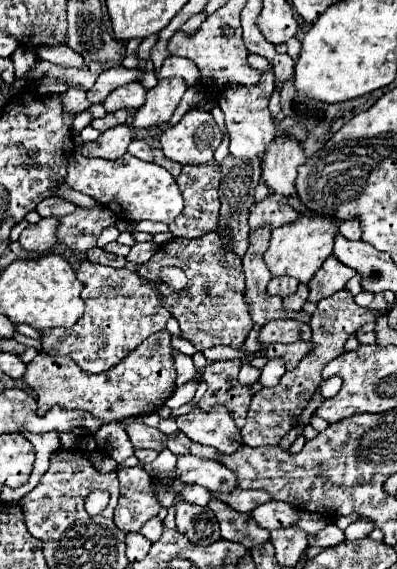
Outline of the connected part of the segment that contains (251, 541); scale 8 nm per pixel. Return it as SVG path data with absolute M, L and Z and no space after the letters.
M216 498L208 502L208 508L216 514L224 540L238 542L246 546L248 550L270 540L270 530L264 530L260 526L258 526L258 536L256 536L256 520L252 518L250 512L236 512Z

